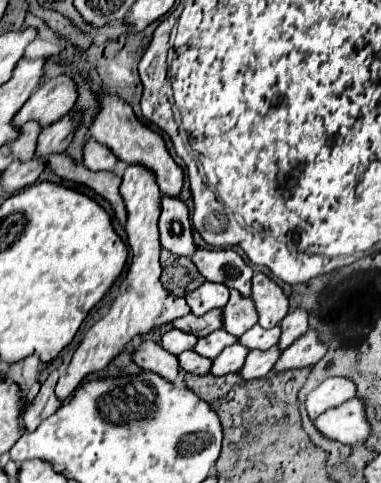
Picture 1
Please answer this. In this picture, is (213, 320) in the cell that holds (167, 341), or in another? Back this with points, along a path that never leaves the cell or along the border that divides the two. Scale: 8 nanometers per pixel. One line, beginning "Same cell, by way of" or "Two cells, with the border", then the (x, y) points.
Two cells, with the border (174, 329), (182, 330), (182, 332), (188, 334), (193, 334), (194, 336), (197, 336), (199, 339)

